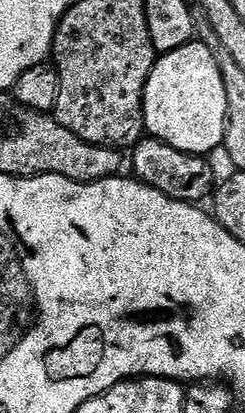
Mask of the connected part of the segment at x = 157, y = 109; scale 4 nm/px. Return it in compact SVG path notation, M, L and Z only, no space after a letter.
M194 40L183 48L175 48L170 54L158 57L151 76L145 81L145 128L148 137L157 138L188 154L209 156L216 146L218 149L224 143L226 120L227 91L223 89L223 76L210 46Z

